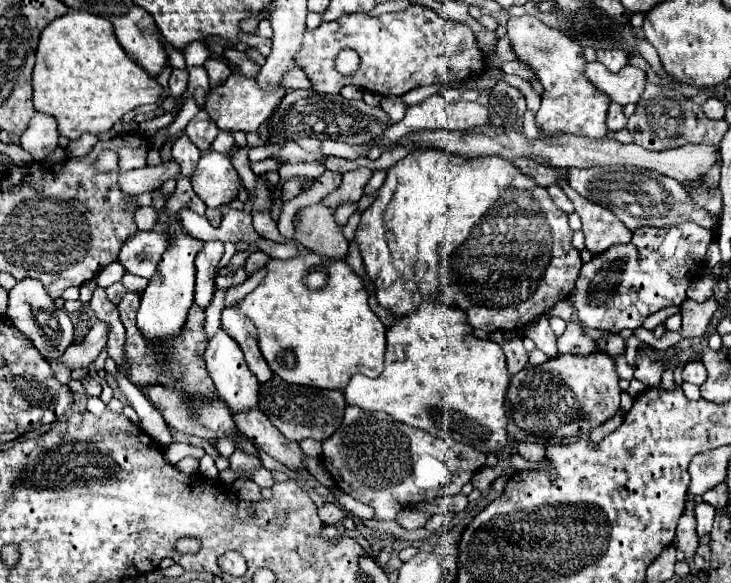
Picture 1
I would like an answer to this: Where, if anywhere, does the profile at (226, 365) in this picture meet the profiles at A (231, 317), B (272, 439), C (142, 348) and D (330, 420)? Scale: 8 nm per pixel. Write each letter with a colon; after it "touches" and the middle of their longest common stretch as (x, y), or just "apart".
A: touches (242, 353)
B: touches (244, 410)
C: touches (206, 368)
D: touches (257, 394)

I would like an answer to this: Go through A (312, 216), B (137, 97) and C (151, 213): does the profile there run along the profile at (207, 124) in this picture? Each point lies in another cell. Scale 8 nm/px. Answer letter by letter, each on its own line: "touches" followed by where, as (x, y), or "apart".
A: apart
B: apart
C: apart

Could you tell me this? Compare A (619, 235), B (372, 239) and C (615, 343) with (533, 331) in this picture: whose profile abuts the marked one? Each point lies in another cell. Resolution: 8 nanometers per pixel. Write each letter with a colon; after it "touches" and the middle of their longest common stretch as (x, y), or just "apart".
A: apart
B: touches (532, 320)
C: apart

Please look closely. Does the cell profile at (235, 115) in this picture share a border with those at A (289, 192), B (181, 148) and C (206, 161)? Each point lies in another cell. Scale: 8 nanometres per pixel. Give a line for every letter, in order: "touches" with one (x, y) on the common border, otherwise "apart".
A: apart
B: apart
C: apart

